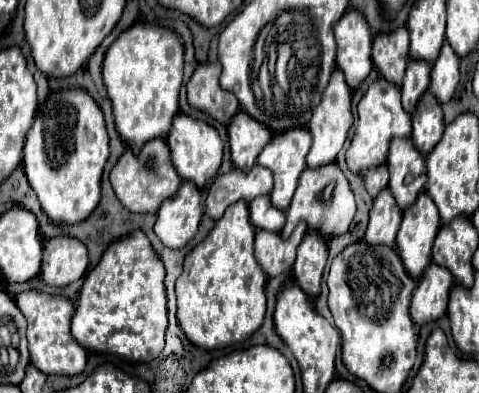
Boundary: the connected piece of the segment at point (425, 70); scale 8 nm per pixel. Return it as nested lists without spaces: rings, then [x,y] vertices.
[[[410,60],[410,66],[406,68],[404,82],[400,86],[402,90],[402,106],[406,112],[414,112],[418,100],[430,86],[430,64],[422,60]]]

